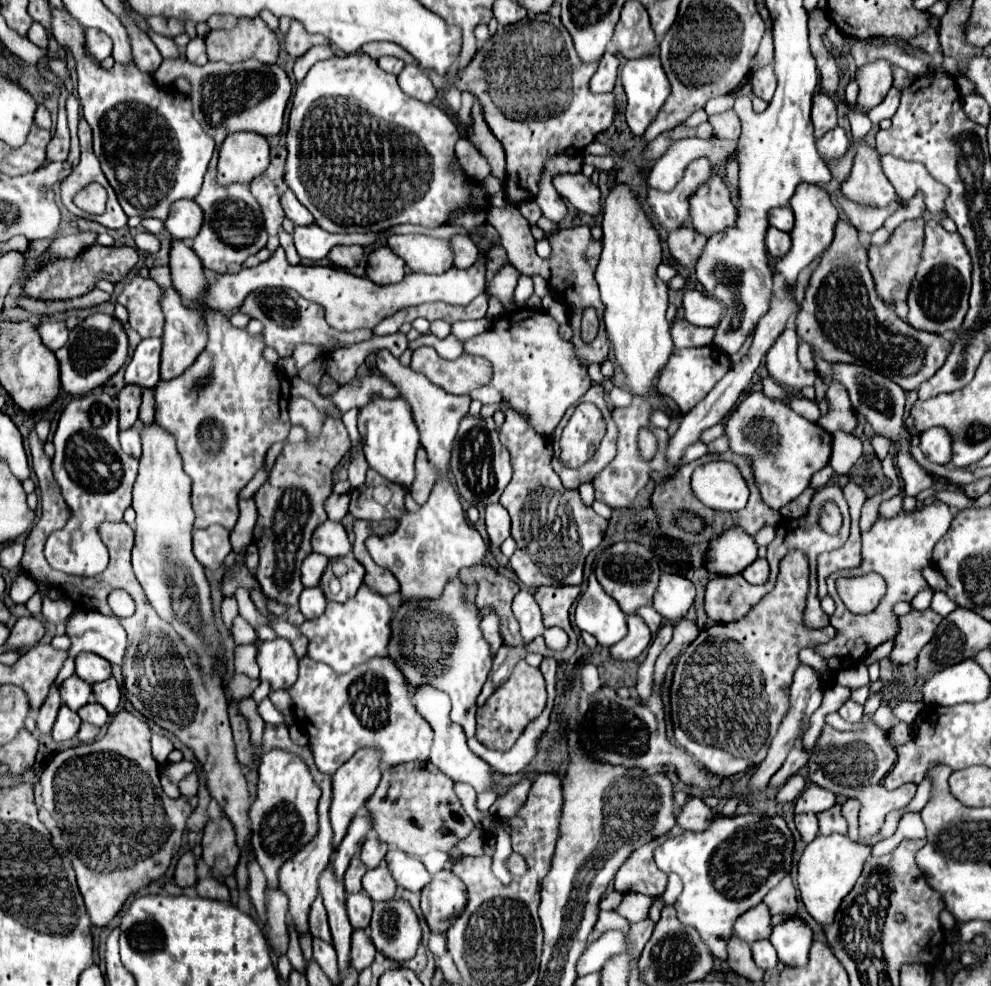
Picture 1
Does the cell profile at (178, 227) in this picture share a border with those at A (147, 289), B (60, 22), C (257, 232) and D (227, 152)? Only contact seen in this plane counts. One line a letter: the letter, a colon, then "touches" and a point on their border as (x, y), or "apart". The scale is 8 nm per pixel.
A: apart
B: touches (174, 203)
C: touches (203, 218)
D: apart

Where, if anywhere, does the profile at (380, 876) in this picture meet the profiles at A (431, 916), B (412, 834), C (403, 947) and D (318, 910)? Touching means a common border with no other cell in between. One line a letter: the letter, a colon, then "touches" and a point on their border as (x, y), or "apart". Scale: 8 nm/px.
A: apart
B: apart
C: touches (383, 901)
D: apart

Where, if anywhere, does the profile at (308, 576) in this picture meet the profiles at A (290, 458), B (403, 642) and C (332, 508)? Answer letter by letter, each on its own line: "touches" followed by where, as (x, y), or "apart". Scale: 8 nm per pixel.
A: touches (300, 570)
B: apart
C: apart

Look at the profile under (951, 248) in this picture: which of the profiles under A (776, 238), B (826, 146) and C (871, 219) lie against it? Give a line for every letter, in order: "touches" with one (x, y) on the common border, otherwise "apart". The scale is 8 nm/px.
A: apart
B: apart
C: apart

